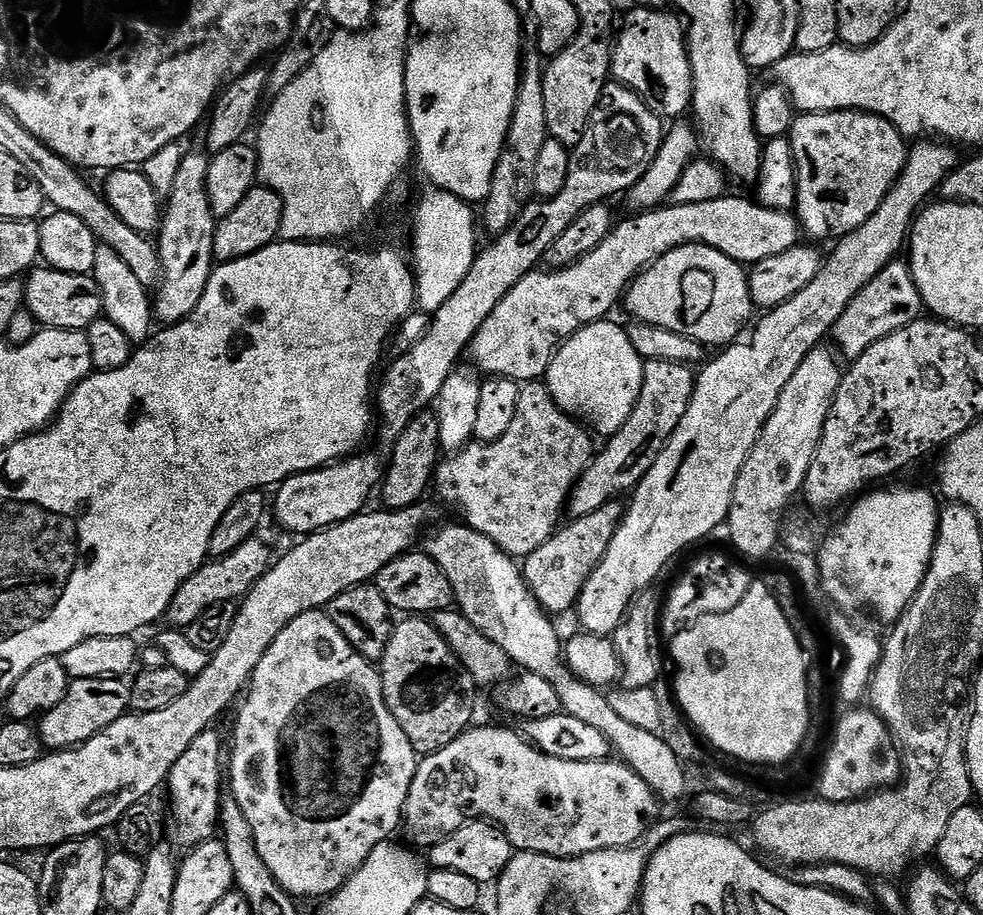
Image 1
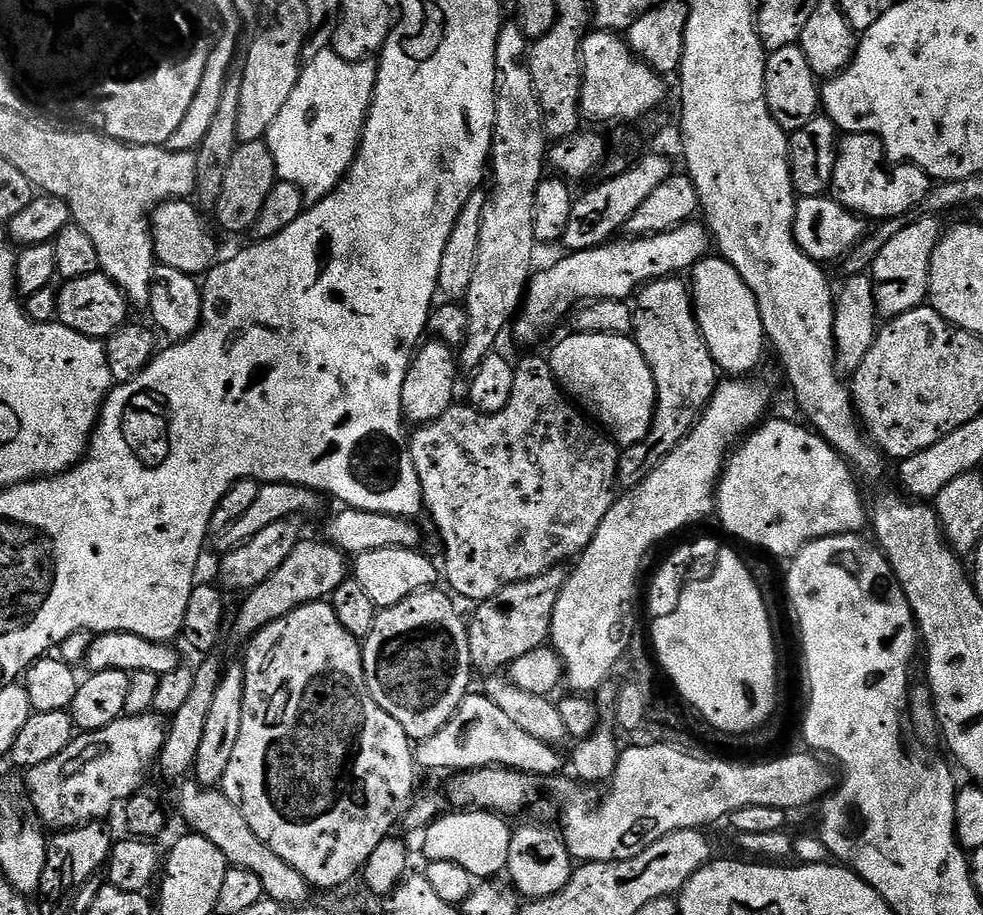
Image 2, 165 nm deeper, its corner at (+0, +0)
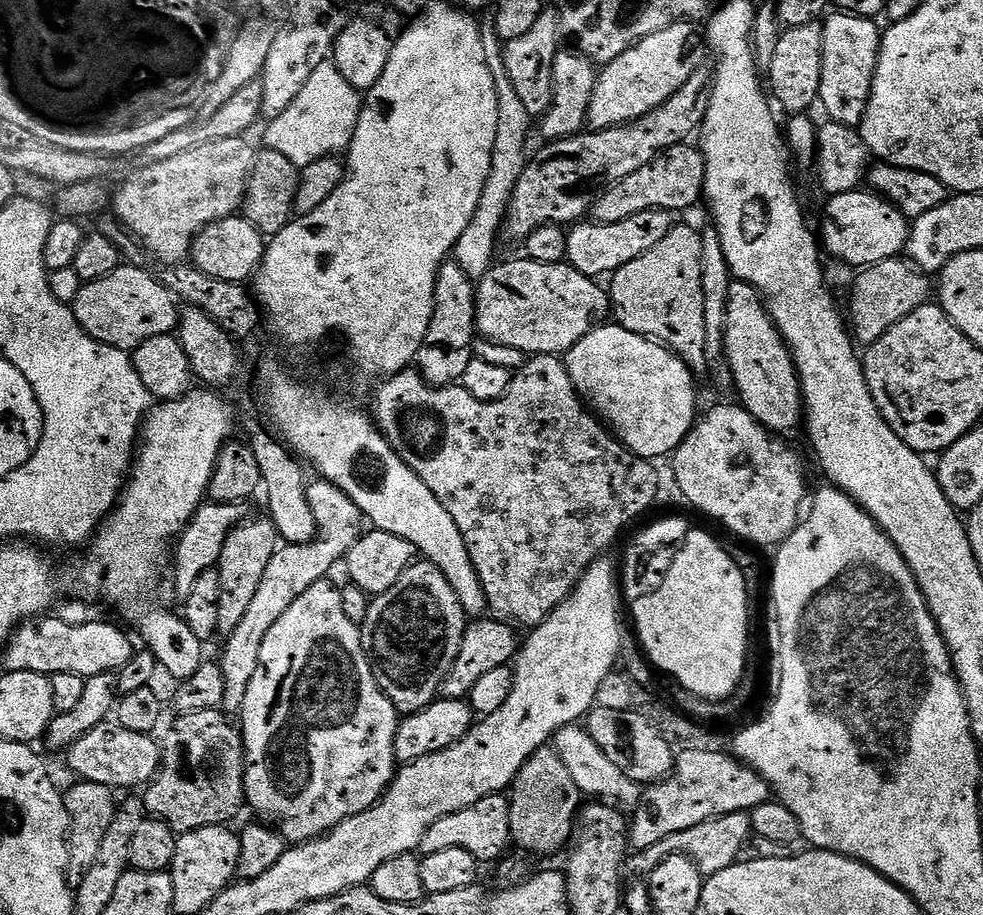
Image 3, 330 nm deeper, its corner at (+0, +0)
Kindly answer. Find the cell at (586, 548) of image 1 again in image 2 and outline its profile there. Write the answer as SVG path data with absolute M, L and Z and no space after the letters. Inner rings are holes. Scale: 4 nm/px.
M557 566L546 574L538 574L538 578L514 582L498 590L494 598L477 603L476 611L471 613L467 626L472 667L479 675L481 672L481 677L487 678L499 673L522 658L522 654L530 654L530 650L545 647L552 635L554 606L567 581L568 572Z

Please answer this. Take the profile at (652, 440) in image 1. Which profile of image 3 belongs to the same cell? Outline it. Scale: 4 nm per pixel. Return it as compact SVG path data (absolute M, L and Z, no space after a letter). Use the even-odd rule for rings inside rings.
M677 223L654 250L646 250L646 254L634 258L634 262L626 262L626 266L611 273L611 280L610 308L620 327L664 345L693 373L707 373L702 235L699 231Z

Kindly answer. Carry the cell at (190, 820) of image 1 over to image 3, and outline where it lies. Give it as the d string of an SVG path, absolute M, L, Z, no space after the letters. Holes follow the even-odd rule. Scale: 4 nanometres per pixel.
M316 478L312 485L307 485L306 491L317 526L315 538L309 544L284 544L277 547L242 622L238 622L234 634L223 641L224 653L218 656L218 663L222 666L222 678L226 678L226 696L222 705L225 713L239 713L246 702L246 690L250 690L250 682L258 671L262 642L266 642L266 634L270 634L274 622L278 622L278 618L282 618L282 614L286 614L286 610L290 610L290 606L294 606L294 602L302 598L310 586L325 579L329 575L327 572L343 561L350 546L354 546L354 542L358 542L362 535L360 510L347 494L338 490L338 486L326 479Z

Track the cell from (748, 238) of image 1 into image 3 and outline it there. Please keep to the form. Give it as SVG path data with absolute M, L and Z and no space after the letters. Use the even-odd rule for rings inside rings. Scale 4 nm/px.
M857 190L827 197L826 203L828 205L820 216L820 232L818 228L823 251L849 264L852 270L863 270L878 262L897 259L907 249L910 221L884 197L868 190Z

